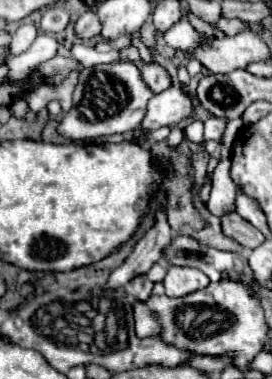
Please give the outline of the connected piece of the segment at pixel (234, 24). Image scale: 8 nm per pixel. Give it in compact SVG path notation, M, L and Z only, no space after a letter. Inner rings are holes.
M219 19L219 23L217 23L217 29L221 29L221 31L223 31L225 35L229 35L229 37L245 31L247 27L249 27L249 25L241 23L239 19Z

